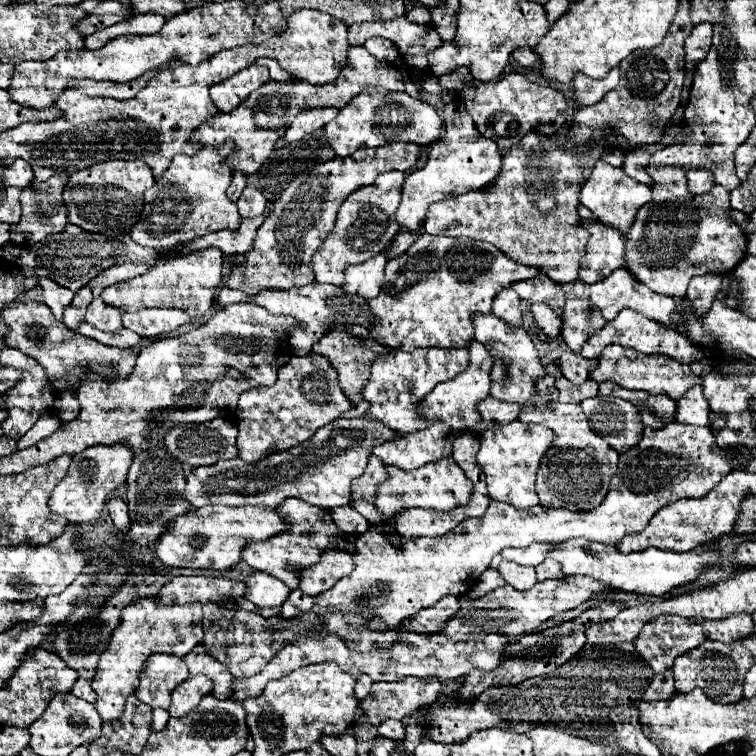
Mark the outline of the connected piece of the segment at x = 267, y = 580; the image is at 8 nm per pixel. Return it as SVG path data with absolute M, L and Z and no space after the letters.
M254 572L248 576L246 580L248 586L248 594L246 598L256 604L258 608L264 606L282 606L284 600L290 594L290 588L286 588L286 584L274 576L268 576L264 572Z

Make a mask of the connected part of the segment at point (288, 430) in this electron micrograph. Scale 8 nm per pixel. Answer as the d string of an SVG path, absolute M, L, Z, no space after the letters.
M314 352L308 356L292 356L290 362L278 370L278 382L274 386L252 388L240 396L234 412L238 427L238 456L254 464L272 452L302 444L314 436L318 428L340 418L342 412L352 406L354 404L350 404L350 398L340 388L338 372L330 360Z

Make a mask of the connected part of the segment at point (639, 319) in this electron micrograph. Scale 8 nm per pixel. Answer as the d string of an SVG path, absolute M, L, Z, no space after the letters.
M622 310L612 322L608 322L598 334L590 336L590 340L584 344L582 348L582 356L586 358L598 358L600 352L608 346L608 344L620 344L620 346L626 346L626 348L634 348L634 350L640 350L644 354L664 354L664 356L670 356L678 362L684 362L684 364L690 364L694 360L700 360L704 364L712 364L712 366L720 366L720 364L736 364L734 358L726 356L724 352L718 352L714 356L714 360L708 360L700 354L700 348L696 344L692 344L686 336L680 336L676 330L670 330L670 328L664 328L662 324L654 322L654 320L648 320L644 318L642 314L634 312L634 310Z

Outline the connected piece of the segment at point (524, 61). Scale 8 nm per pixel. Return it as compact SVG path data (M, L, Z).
M518 48L518 50L512 52L512 56L514 56L514 60L516 60L520 66L524 66L524 68L530 68L530 66L534 66L534 64L538 62L538 56L534 56L532 48Z

